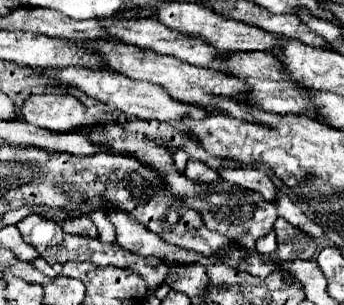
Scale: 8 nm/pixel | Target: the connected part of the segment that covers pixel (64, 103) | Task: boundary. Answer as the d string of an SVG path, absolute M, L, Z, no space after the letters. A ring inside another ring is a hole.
M30 95L20 107L26 123L58 133L76 129L84 111L84 105L74 95Z

